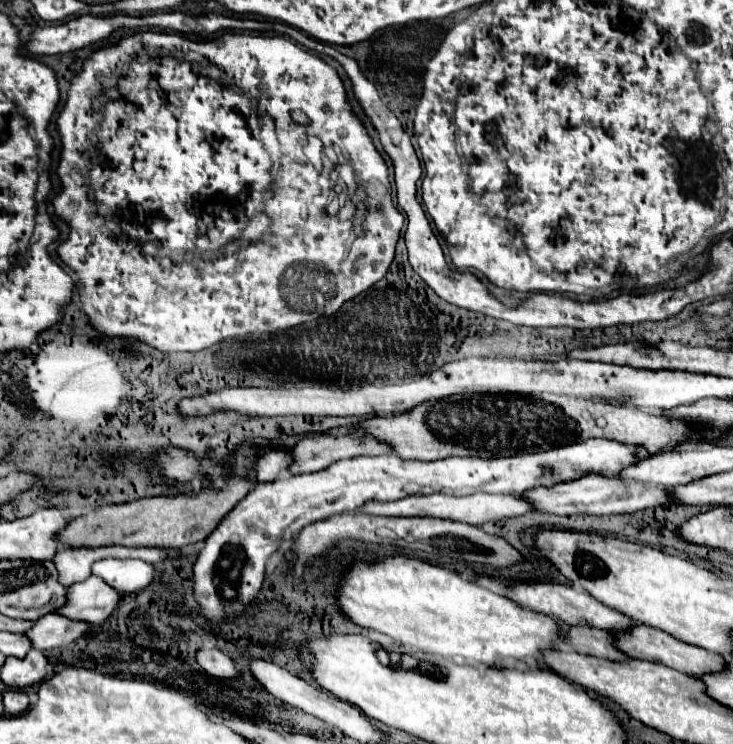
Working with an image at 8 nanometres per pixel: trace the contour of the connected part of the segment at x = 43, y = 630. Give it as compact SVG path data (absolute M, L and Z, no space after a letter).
M48 613L48 615L40 617L32 625L32 629L28 629L26 637L32 643L32 649L50 651L50 649L58 649L58 647L72 643L74 639L78 639L88 629L90 629L88 623L72 621L72 619L60 617L56 613Z

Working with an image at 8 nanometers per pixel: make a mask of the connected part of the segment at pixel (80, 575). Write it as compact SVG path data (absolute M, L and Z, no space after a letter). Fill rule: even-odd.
M110 545L110 547L96 547L96 549L70 549L70 547L60 547L56 551L56 559L52 563L56 565L60 573L60 581L64 581L64 587L70 587L74 583L86 581L90 577L90 567L94 561L100 559L142 559L148 563L160 563L166 559L178 557L180 551L164 551L164 549L134 549L134 547L120 547L120 545Z

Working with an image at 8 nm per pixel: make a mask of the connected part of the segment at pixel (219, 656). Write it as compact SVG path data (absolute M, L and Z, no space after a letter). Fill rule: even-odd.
M200 649L198 651L198 663L200 667L218 679L240 679L240 669L228 655L224 655L220 649Z

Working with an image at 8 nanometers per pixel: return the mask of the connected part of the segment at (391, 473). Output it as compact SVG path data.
M588 439L580 443L572 443L560 449L550 449L544 453L526 453L526 455L512 455L512 457L498 457L498 459L480 459L480 457L448 457L440 461L404 461L400 457L356 457L346 461L336 461L334 465L304 475L290 475L280 477L272 483L258 483L216 527L216 531L204 541L202 551L194 563L194 593L198 603L202 605L202 613L208 621L222 621L228 615L238 615L246 607L250 607L254 597L258 595L262 581L264 581L264 567L266 559L278 551L282 541L292 539L294 533L304 529L306 525L326 519L336 513L356 511L358 505L368 501L396 501L408 495L432 495L432 493L446 493L446 495L472 495L472 493L524 493L534 487L552 487L564 481L576 481L588 473L596 475L618 475L628 465L636 465L646 455L638 453L634 445L620 445L618 441L608 439Z

